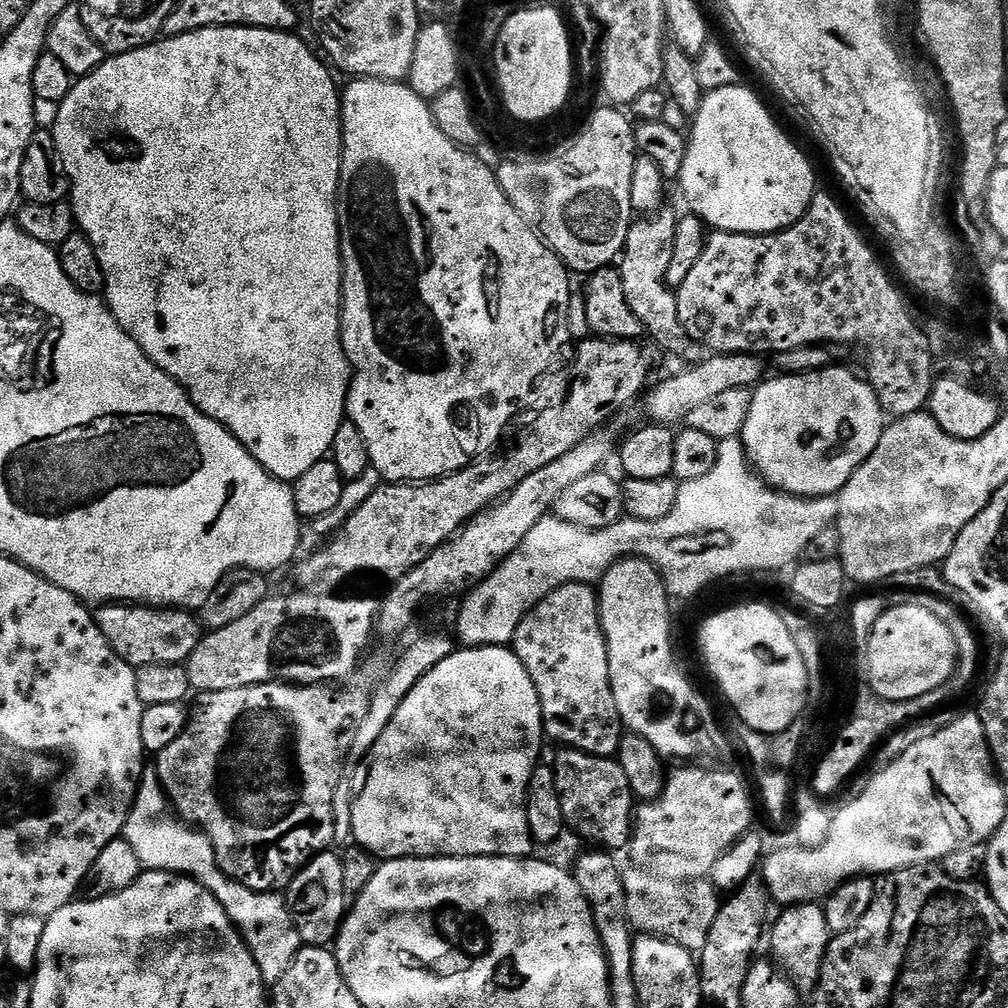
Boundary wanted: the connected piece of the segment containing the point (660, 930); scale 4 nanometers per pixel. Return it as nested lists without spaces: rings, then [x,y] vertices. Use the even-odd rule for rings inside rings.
[[[639,866],[633,869],[632,873],[624,876],[626,910],[633,929],[640,934],[661,936],[678,942],[678,946],[686,946],[686,950],[693,954],[700,953],[706,946],[710,926],[714,926],[714,918],[718,918],[718,910],[722,903],[721,893],[716,891],[712,881],[707,878],[663,880],[652,872],[645,872]]]

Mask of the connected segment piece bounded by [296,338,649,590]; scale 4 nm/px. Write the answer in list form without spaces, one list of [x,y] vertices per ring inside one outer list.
[[[581,339],[570,365],[572,381],[569,382],[564,397],[553,404],[545,403],[535,413],[537,416],[508,445],[503,445],[504,452],[493,450],[464,468],[440,477],[439,480],[381,483],[380,487],[374,490],[374,494],[370,494],[370,498],[366,498],[366,502],[362,502],[362,506],[358,506],[354,514],[350,514],[348,521],[331,537],[333,540],[325,548],[320,548],[313,556],[299,561],[301,564],[296,576],[304,583],[301,585],[327,586],[336,590],[339,589],[336,588],[339,584],[344,584],[363,572],[384,572],[388,582],[395,582],[410,570],[414,570],[414,566],[418,566],[430,553],[438,550],[438,546],[451,540],[468,521],[485,508],[491,508],[493,504],[503,500],[514,490],[514,486],[518,486],[518,482],[524,481],[529,474],[542,470],[542,466],[562,458],[562,454],[570,454],[570,450],[574,450],[578,442],[585,440],[596,429],[605,427],[609,423],[608,419],[619,408],[626,407],[640,391],[643,393],[649,383],[648,360],[640,353],[640,347],[639,343],[630,340]]]

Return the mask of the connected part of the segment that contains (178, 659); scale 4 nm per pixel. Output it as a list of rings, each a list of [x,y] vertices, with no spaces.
[[[128,602],[102,604],[95,609],[96,625],[116,653],[137,669],[144,664],[184,664],[194,654],[202,635],[202,625],[191,611],[183,608],[133,606]]]

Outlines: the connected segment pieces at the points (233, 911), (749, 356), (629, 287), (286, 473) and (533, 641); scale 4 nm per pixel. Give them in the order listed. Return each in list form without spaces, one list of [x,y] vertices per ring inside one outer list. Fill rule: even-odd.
[[[155,767],[144,769],[132,809],[124,823],[122,839],[130,842],[134,854],[138,854],[141,869],[149,872],[177,872],[179,876],[188,876],[210,890],[218,902],[222,902],[222,910],[226,910],[250,954],[254,954],[254,962],[258,962],[258,970],[262,970],[265,985],[276,985],[282,974],[290,970],[302,945],[287,899],[280,892],[255,892],[227,876],[218,866],[212,843],[203,831],[184,823],[170,811],[168,798],[160,785]]]
[[[725,352],[723,354],[705,355],[701,364],[680,372],[677,376],[668,376],[661,384],[653,383],[647,393],[648,401],[644,408],[648,411],[649,421],[660,426],[676,426],[687,421],[690,410],[699,404],[722,394],[725,390],[735,390],[738,386],[755,389],[765,379],[764,364],[759,355],[750,352]],[[680,420],[680,422],[679,422]],[[677,423],[677,424],[676,424]]]
[[[667,210],[633,219],[626,234],[624,251],[619,257],[618,267],[622,274],[622,286],[626,290],[626,302],[630,302],[630,310],[634,310],[638,322],[642,322],[647,339],[652,339],[658,347],[665,348],[676,356],[684,356],[688,352],[688,347],[693,347],[694,341],[686,334],[678,318],[676,293],[666,282],[666,269],[674,255],[674,230],[677,219],[677,213]]]
[[[203,28],[197,32],[187,32],[181,36],[169,36],[157,39],[132,52],[112,54],[99,64],[88,76],[81,76],[75,81],[70,94],[55,109],[56,128],[54,135],[60,151],[62,162],[66,166],[66,174],[70,185],[70,203],[76,213],[79,231],[87,236],[98,254],[98,262],[102,262],[104,271],[103,299],[106,301],[112,316],[120,323],[120,328],[138,342],[138,346],[156,363],[170,378],[174,378],[184,387],[188,397],[199,412],[204,412],[214,422],[218,422],[227,432],[232,434],[246,448],[258,463],[270,475],[278,480],[294,482],[314,466],[314,462],[325,459],[331,453],[334,434],[338,434],[338,426],[346,419],[348,407],[348,385],[352,383],[353,367],[344,353],[344,343],[340,337],[340,310],[344,295],[344,263],[340,257],[340,223],[336,209],[336,195],[340,185],[340,167],[342,166],[342,150],[344,149],[344,125],[340,119],[341,89],[336,89],[336,80],[332,77],[333,69],[323,59],[319,60],[302,41],[299,35],[290,32],[275,32],[265,28]]]
[[[567,584],[554,590],[538,606],[534,606],[522,618],[512,639],[511,649],[526,666],[526,674],[534,682],[540,699],[544,719],[544,735],[549,741],[557,740],[564,748],[577,748],[591,756],[615,757],[620,749],[620,738],[626,729],[618,714],[618,702],[614,702],[614,690],[610,686],[610,658],[608,643],[600,621],[600,597],[590,584]]]

